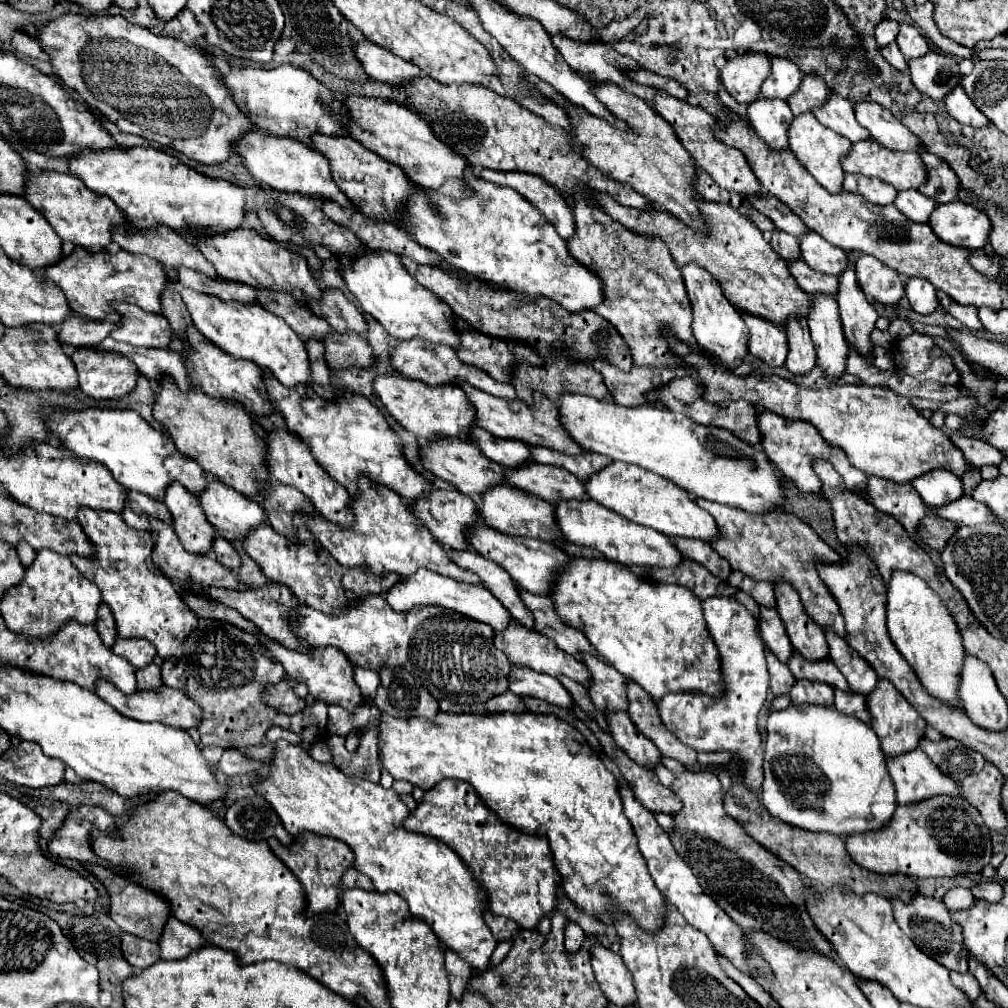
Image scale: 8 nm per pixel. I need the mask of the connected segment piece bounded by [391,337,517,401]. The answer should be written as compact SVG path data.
M415 337L411 341L401 341L395 347L391 347L391 363L395 369L399 369L399 373L403 377L427 381L427 385L459 385L465 381L465 383L473 385L475 389L481 389L489 395L495 395L495 397L501 397L507 401L517 399L517 393L511 383L493 381L493 377L489 377L489 373L457 361L457 353L453 349L449 349L447 345L431 345L429 341L423 341L419 337Z

